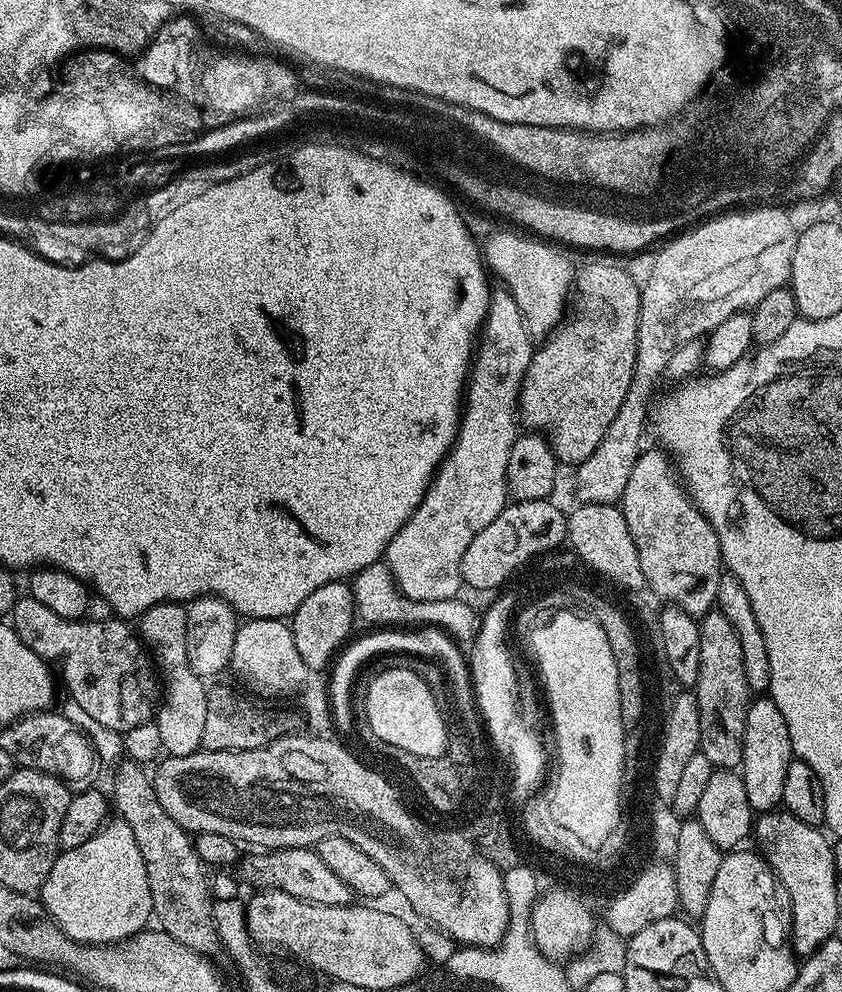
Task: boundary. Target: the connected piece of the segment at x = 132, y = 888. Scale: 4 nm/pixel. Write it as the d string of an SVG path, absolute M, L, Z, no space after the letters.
M112 818L82 846L63 849L38 899L60 930L79 944L117 944L145 931L153 919L152 899L134 830L125 820Z

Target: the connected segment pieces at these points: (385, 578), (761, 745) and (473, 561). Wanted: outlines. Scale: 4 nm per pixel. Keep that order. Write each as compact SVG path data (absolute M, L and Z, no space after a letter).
M383 562L366 566L366 570L351 577L350 587L352 597L356 603L356 615L362 621L372 626L423 626L432 625L447 632L457 645L471 645L480 632L478 612L475 612L466 601L461 598L439 600L438 602L418 602L407 600L400 594L400 587L392 577L392 571Z
M771 698L753 699L748 705L742 746L742 775L746 782L746 798L750 798L753 813L763 814L781 807L786 766L790 766L792 759L790 730L786 726L786 718L782 718L782 710L778 710Z
M550 499L516 500L466 546L466 554L462 554L460 579L472 588L496 588L504 584L527 560L556 548L565 543L568 525L561 524L560 516L555 508L550 507Z

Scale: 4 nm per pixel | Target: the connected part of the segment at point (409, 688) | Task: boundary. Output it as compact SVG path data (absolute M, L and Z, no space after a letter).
M395 668L380 672L378 678L367 681L366 687L364 712L368 715L368 728L382 743L415 758L440 753L446 742L445 713L422 677L408 668Z

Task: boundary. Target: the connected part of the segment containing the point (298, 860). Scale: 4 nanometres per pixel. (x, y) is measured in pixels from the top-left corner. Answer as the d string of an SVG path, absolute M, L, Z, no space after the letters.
M278 848L275 850L260 850L252 860L252 888L276 889L285 891L293 898L304 903L318 906L342 906L351 904L354 893L342 878L338 878L326 862L312 848Z

